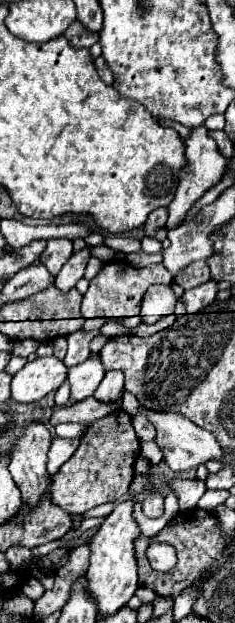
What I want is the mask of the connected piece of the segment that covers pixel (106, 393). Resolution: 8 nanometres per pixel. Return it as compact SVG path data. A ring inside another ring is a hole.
M107 371L93 397L101 403L115 403L123 393L123 381L125 377L121 371Z

